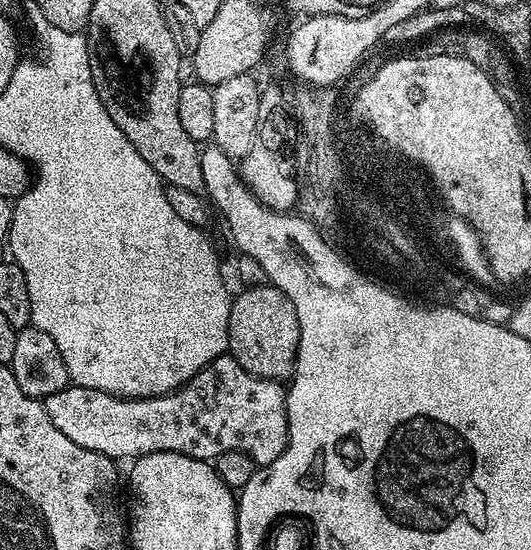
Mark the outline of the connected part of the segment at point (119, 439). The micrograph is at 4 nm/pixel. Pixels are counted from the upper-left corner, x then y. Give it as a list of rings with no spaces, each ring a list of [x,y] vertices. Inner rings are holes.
[[[232,356],[212,360],[188,381],[170,391],[169,394],[154,394],[151,398],[117,398],[96,388],[65,386],[60,392],[52,392],[44,400],[48,420],[73,440],[80,448],[100,452],[104,456],[121,460],[133,460],[152,452],[180,452],[184,456],[213,460],[220,452],[244,452],[255,467],[265,468],[284,452],[288,440],[288,412],[286,411],[287,387],[272,378],[252,376]]]

